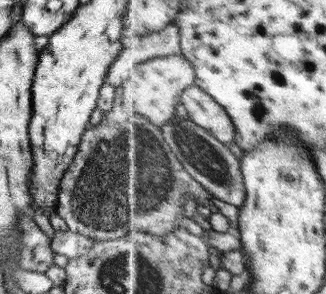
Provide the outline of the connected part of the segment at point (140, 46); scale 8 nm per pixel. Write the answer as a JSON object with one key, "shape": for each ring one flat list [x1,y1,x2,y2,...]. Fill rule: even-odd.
{"shape":[[177,20,164,31,145,36,122,37,121,42,123,48,120,55,141,64,157,57,183,54,181,26]]}

